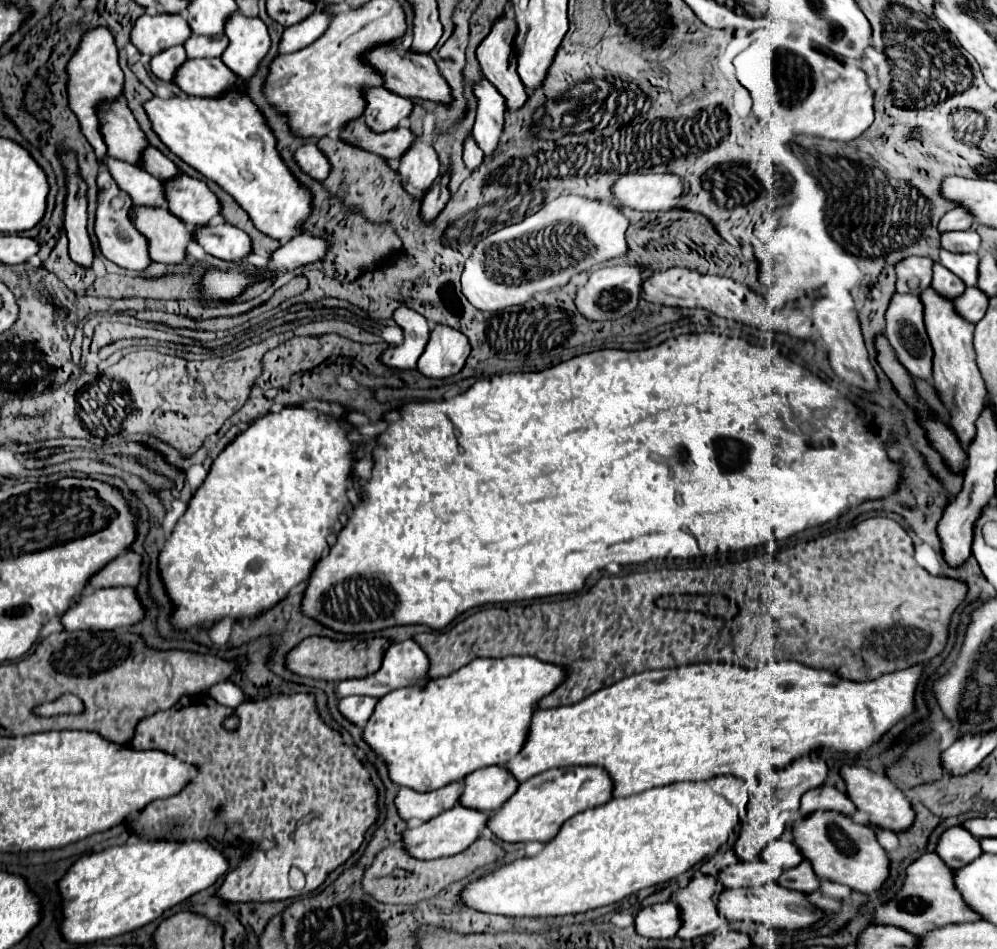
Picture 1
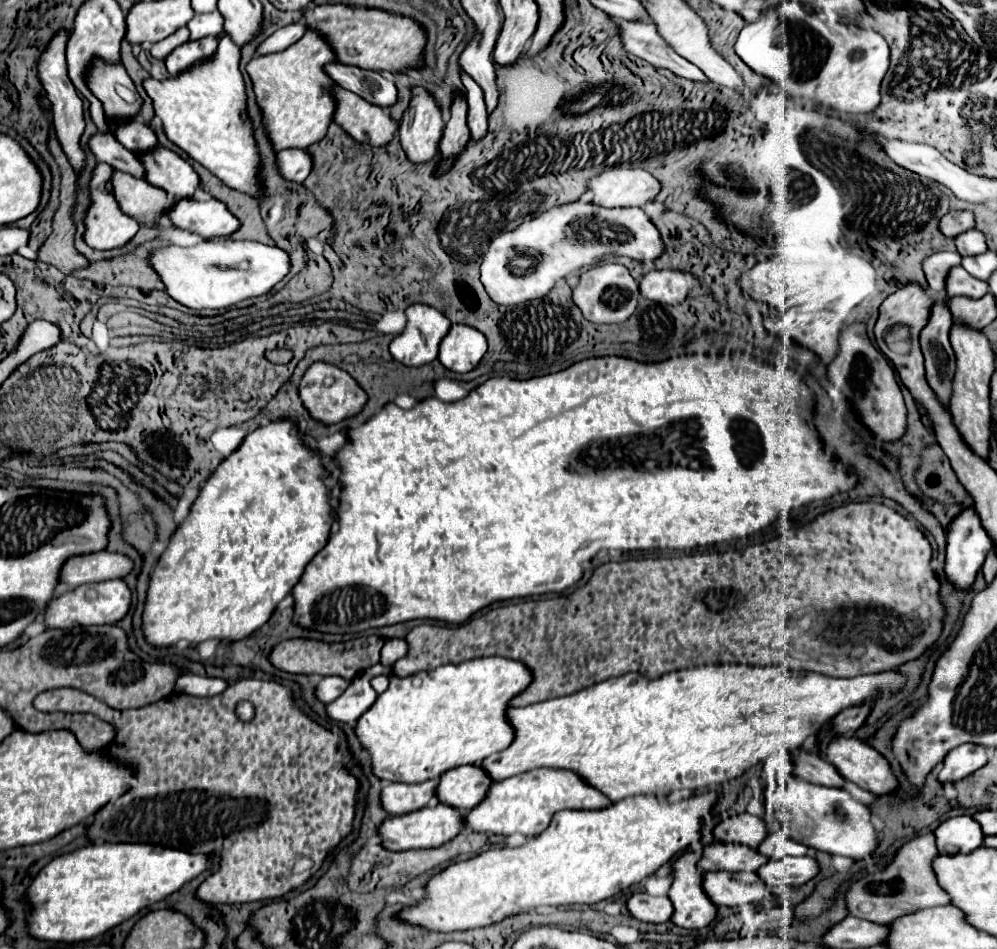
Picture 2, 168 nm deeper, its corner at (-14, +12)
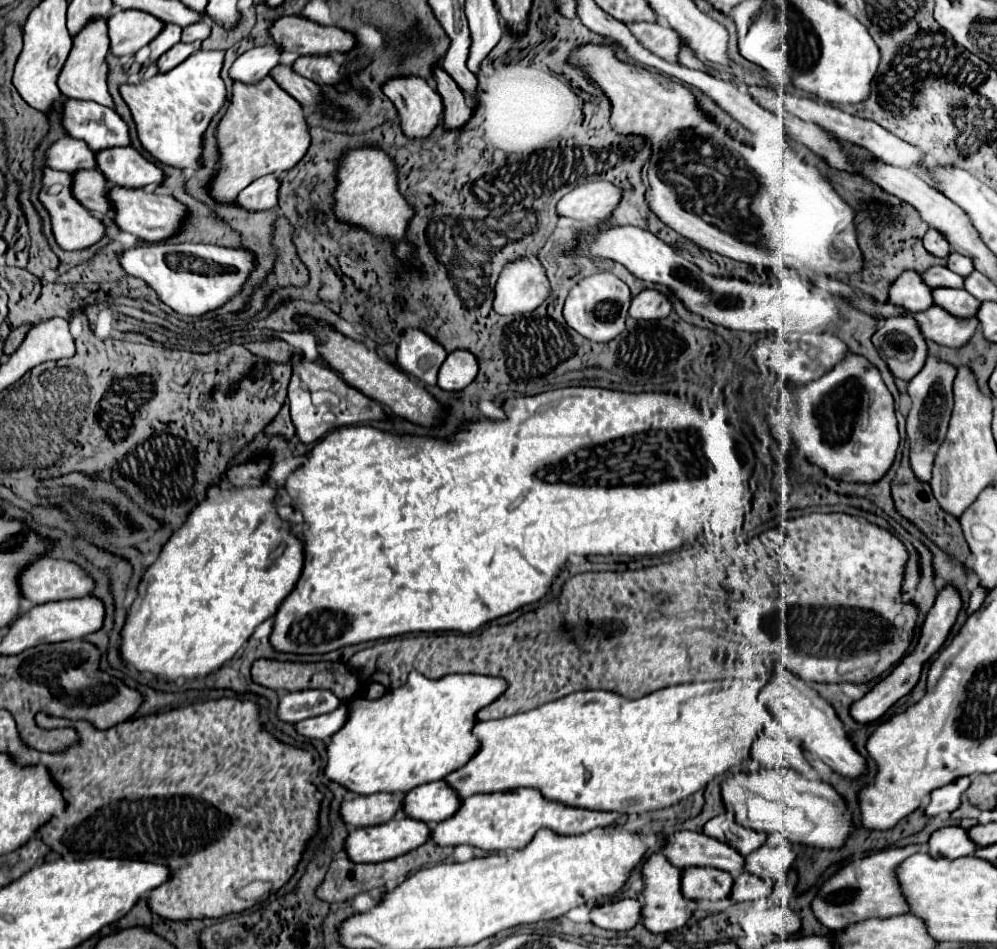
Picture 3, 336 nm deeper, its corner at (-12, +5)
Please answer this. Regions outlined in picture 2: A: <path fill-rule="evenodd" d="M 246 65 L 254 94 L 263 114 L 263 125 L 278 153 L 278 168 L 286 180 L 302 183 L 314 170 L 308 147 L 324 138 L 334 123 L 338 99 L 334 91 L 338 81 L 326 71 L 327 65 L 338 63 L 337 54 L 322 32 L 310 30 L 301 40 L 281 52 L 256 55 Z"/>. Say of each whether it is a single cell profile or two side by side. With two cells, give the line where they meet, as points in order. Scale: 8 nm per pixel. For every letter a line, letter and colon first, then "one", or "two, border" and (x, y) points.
A: two, border (307, 148), (285, 147), (278, 153)

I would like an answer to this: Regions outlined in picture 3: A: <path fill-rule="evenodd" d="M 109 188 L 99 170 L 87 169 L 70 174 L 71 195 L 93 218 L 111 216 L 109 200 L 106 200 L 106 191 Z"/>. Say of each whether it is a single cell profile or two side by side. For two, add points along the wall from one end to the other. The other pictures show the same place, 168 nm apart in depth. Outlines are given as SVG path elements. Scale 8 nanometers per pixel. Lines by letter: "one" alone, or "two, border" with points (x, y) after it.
A: one

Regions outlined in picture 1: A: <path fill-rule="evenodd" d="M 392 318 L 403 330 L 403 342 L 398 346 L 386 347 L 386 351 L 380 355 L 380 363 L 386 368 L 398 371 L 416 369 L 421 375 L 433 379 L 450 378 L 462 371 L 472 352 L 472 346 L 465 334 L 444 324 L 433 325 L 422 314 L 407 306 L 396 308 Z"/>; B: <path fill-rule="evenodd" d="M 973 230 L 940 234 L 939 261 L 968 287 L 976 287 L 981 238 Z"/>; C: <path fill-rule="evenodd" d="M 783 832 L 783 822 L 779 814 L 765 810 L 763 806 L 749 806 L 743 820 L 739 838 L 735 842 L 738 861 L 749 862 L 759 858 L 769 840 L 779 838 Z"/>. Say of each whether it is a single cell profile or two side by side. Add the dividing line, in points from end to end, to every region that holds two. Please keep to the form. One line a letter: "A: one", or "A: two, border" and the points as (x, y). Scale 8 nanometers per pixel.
A: two, border (433, 325), (425, 347), (416, 362), (416, 368)
B: two, border (941, 249), (943, 248), (955, 253), (979, 253)
C: one

